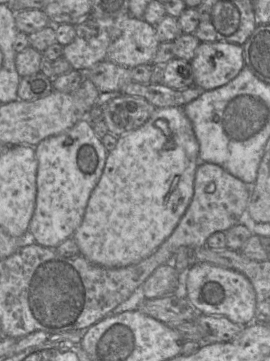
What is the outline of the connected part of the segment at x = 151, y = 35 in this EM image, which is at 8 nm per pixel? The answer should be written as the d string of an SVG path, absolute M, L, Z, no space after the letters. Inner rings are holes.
M129 17L120 36L109 46L105 60L127 68L152 64L159 45L154 26Z

